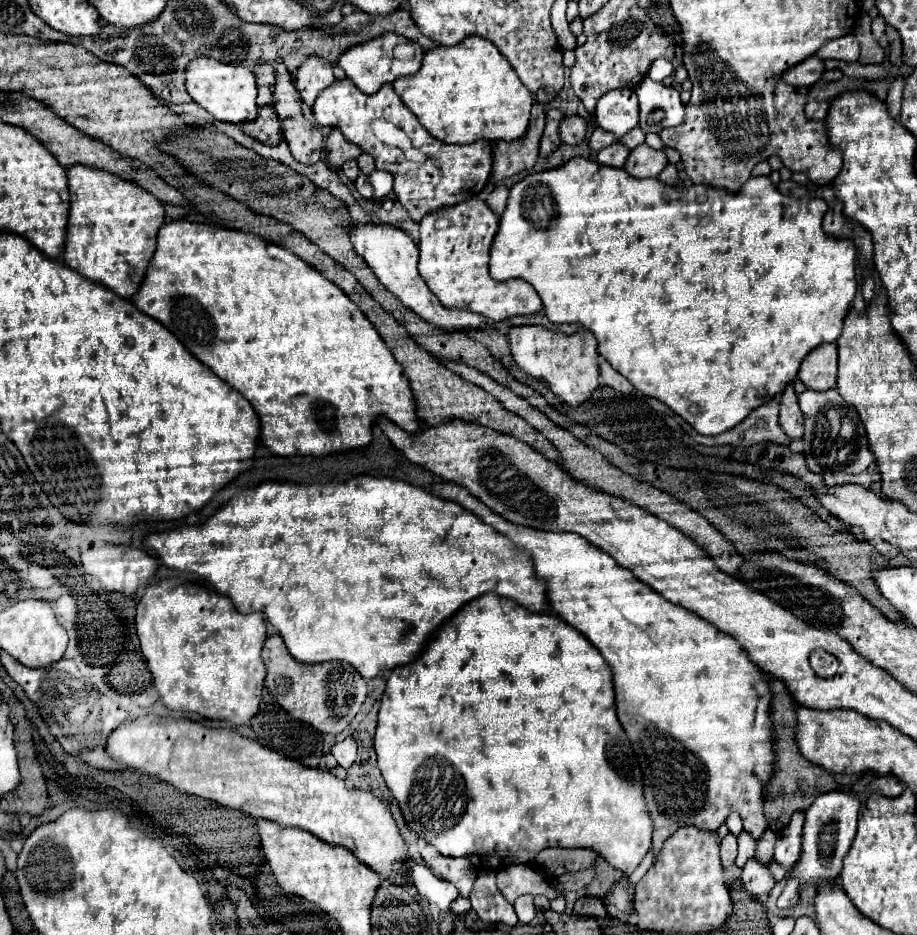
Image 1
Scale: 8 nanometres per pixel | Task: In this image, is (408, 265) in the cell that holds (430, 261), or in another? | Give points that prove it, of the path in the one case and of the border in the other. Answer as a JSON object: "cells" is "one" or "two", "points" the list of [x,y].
{"cells":"two","points":[[417,241],[419,247],[418,269],[424,281],[428,284],[430,291],[446,307],[473,311],[484,319]]}

